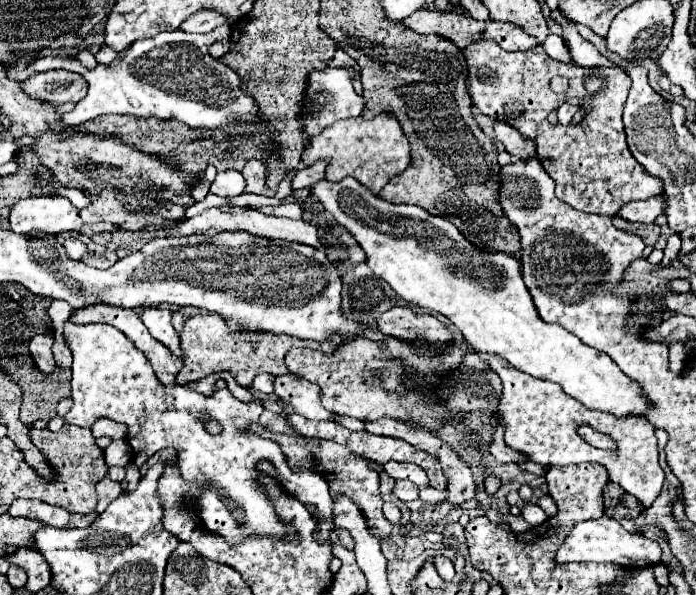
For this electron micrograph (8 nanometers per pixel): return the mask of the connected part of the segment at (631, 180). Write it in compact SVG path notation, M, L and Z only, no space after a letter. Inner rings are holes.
M479 39L477 43L471 43L467 49L463 49L465 61L467 61L467 91L473 99L473 105L493 121L505 121L511 127L515 127L523 137L535 141L537 155L549 177L555 181L555 193L561 201L569 203L571 207L577 207L585 213L601 213L601 215L617 215L617 211L634 200L645 200L651 196L657 196L663 190L661 179L649 175L643 171L636 159L629 151L622 120L623 105L631 87L631 79L621 69L609 69L609 67L579 67L575 63L561 63L557 59L551 59L543 49L531 49L525 53L507 53L503 51L497 41L493 39ZM553 75L563 75L569 79L569 91L564 94L551 91L549 83ZM589 77L603 77L605 85L601 91L589 93L585 89L585 81ZM572 97L577 97L581 103L581 111L585 113L583 121L571 127L563 125L551 125L547 121L547 115L557 109L562 103Z

